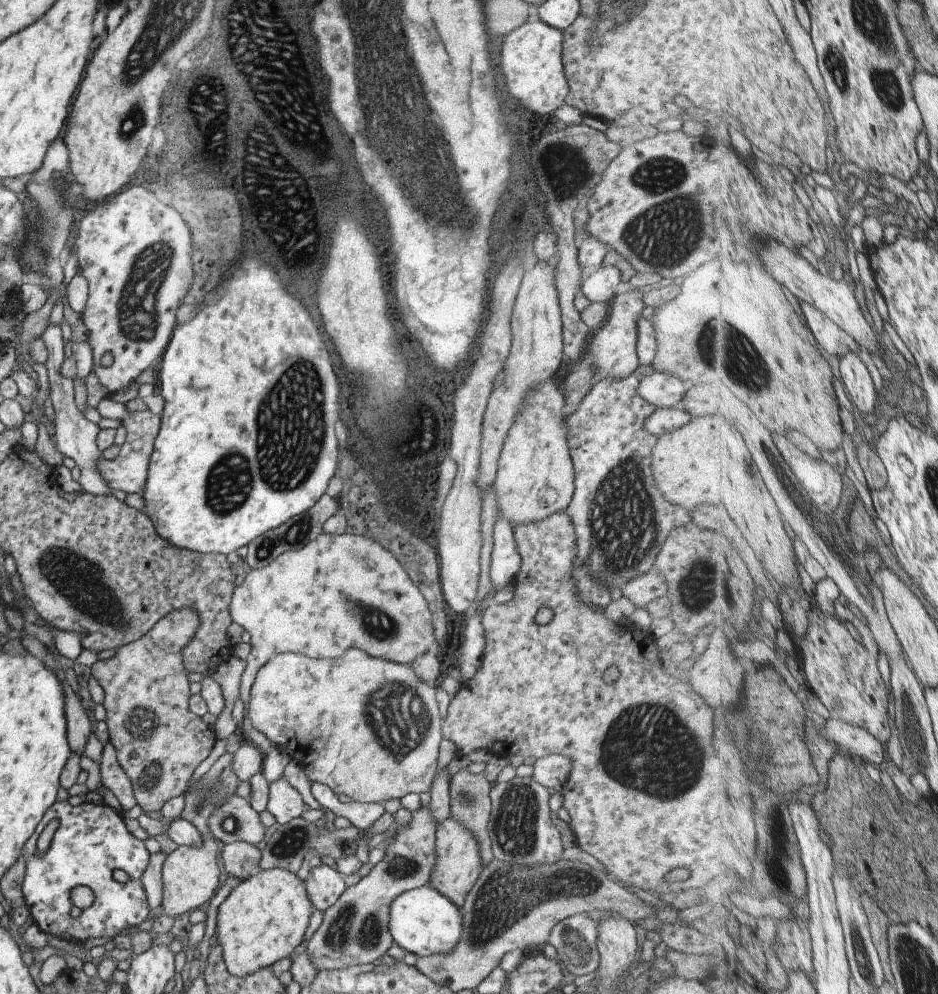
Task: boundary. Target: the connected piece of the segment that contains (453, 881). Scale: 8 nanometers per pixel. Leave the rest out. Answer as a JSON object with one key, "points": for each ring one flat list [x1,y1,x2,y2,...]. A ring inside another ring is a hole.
{"points":[[446,818,436,830,436,866,430,876,428,885,433,886,438,892,441,892,448,900,452,900,460,912,463,912,466,897,482,872,482,860,480,860,480,846,472,832,466,826,460,826,458,820]]}

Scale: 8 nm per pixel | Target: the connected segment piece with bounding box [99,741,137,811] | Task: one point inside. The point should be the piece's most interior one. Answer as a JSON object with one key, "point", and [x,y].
{"point":[114,778]}

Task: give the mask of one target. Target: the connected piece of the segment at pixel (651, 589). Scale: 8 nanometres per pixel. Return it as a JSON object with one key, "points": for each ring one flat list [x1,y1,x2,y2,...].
{"points":[[650,571,648,574,628,580,628,584,624,584,621,591,624,598,628,598,632,604,636,604,637,609,640,609,645,608,650,601,665,596,666,587,659,574]]}

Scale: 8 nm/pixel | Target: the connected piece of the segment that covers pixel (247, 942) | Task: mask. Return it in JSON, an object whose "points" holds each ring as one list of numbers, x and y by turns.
{"points":[[282,868,257,870,240,881,221,902,216,918,211,921,214,931,209,934,217,934,226,970,242,978,290,956,302,944,314,909,305,882,294,872]]}

